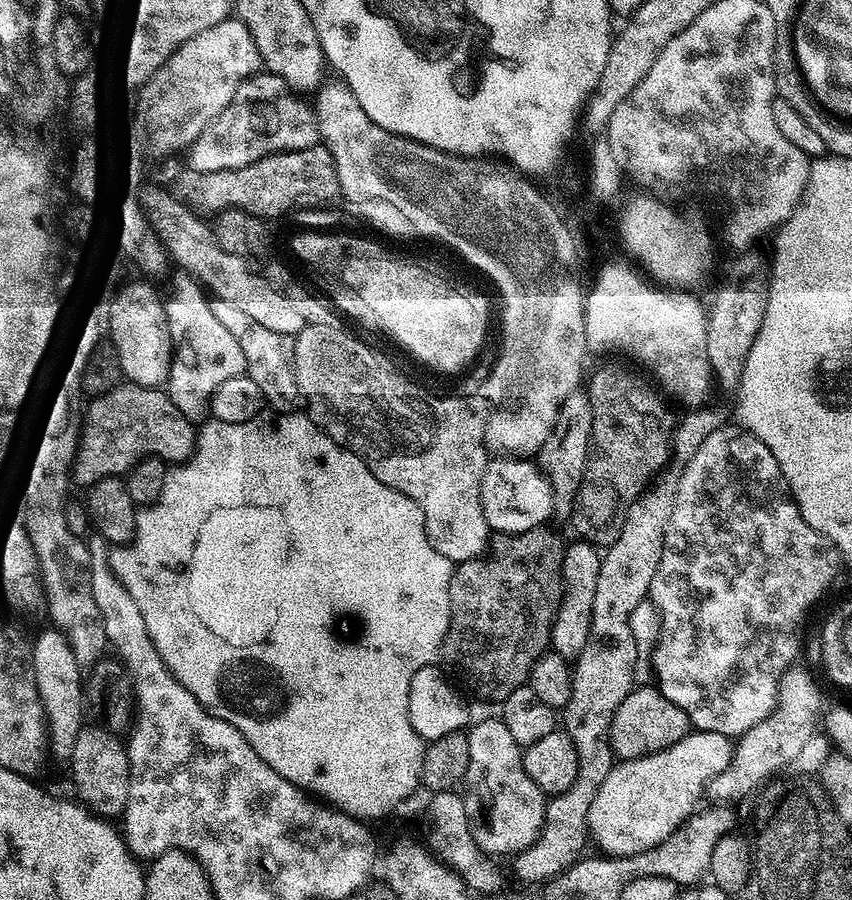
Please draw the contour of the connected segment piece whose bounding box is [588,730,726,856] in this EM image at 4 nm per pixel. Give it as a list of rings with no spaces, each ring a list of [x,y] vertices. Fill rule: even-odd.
[[[692,730],[686,738],[674,742],[674,746],[666,750],[613,766],[610,774],[606,774],[606,782],[598,786],[594,802],[590,802],[588,835],[591,843],[596,843],[600,847],[597,849],[606,856],[633,856],[642,854],[642,850],[650,850],[655,844],[661,844],[663,840],[670,838],[670,834],[674,834],[674,830],[681,828],[685,819],[693,815],[697,807],[696,799],[705,795],[714,774],[724,769],[725,757],[716,756],[716,747],[719,744],[722,744],[721,737]]]

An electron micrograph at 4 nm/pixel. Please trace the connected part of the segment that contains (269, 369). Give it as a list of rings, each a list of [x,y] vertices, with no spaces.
[[[232,308],[230,314],[232,320],[227,321],[228,329],[238,338],[238,346],[242,346],[242,354],[246,365],[246,375],[258,386],[262,386],[262,392],[269,405],[272,404],[281,413],[287,414],[293,411],[295,400],[300,396],[300,387],[296,385],[296,359],[294,350],[296,341],[286,334],[278,334],[261,323],[248,320],[246,314],[236,308]]]

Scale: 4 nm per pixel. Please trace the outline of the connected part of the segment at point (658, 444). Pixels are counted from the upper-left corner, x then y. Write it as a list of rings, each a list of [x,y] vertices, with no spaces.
[[[600,368],[587,377],[592,443],[570,523],[576,527],[577,537],[593,546],[616,541],[624,513],[645,491],[644,479],[656,468],[660,456],[656,448],[667,449],[672,439],[674,416],[672,420],[671,410],[660,401],[661,393],[649,384],[624,368]]]

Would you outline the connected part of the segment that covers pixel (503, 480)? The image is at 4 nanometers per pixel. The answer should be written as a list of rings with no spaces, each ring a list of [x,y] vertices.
[[[492,458],[489,459],[482,486],[480,487],[482,514],[486,518],[489,529],[497,532],[525,532],[531,528],[539,528],[545,523],[547,516],[553,515],[552,488],[548,485],[543,472],[528,458]]]

